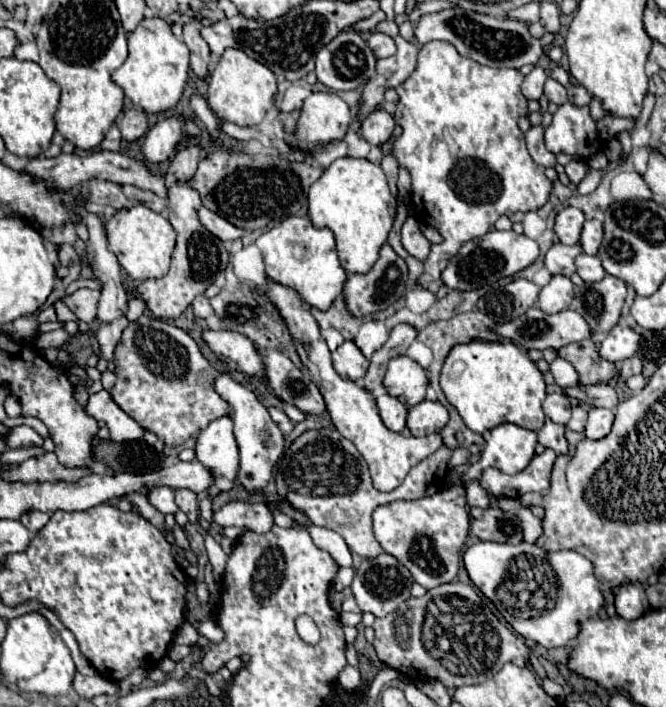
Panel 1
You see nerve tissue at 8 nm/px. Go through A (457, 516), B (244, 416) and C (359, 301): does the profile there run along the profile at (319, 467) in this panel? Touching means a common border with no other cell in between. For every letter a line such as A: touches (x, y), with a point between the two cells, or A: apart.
A: touches (387, 503)
B: touches (278, 462)
C: apart

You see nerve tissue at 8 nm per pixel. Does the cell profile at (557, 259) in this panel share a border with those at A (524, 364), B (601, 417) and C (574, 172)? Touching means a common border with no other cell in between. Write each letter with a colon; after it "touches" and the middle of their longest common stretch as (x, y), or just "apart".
A: apart
B: apart
C: apart

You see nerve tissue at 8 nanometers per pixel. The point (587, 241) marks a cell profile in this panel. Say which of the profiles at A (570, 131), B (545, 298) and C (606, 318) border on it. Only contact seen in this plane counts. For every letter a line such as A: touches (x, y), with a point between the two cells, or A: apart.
A: apart
B: apart
C: apart

